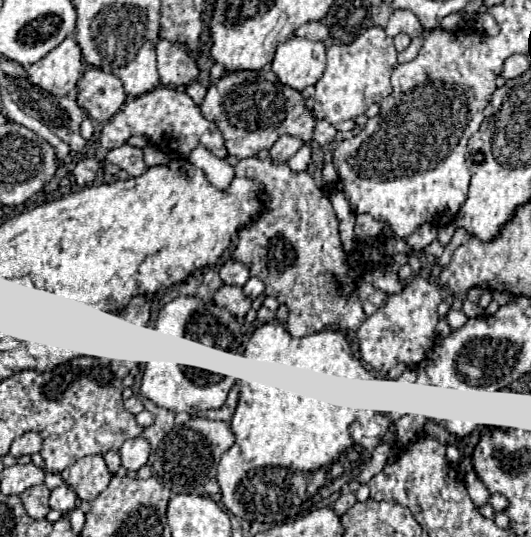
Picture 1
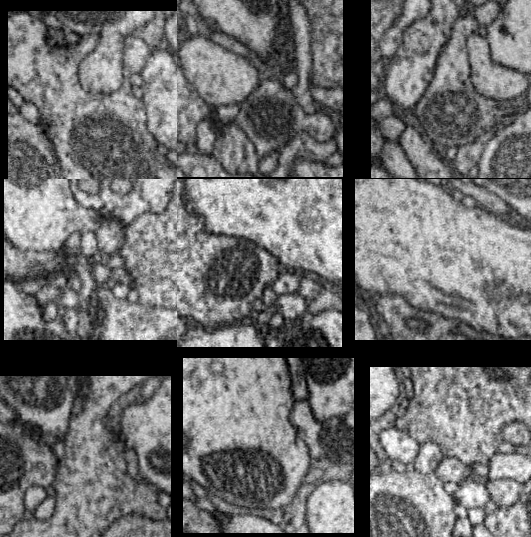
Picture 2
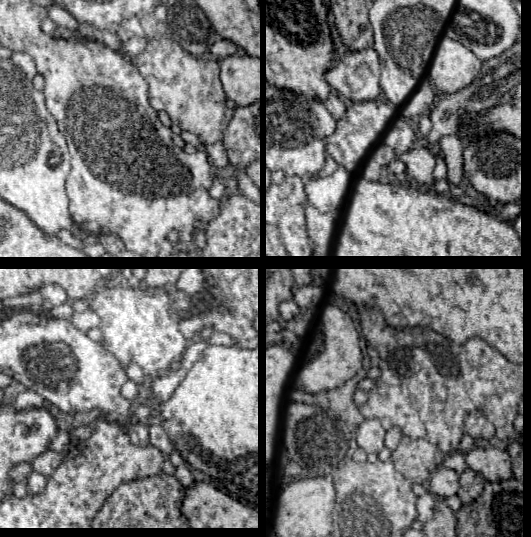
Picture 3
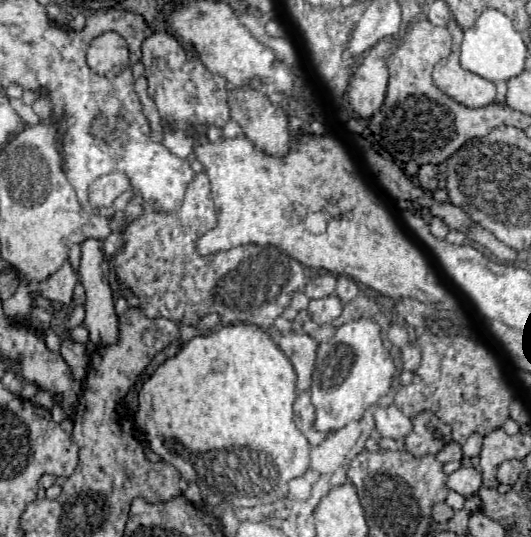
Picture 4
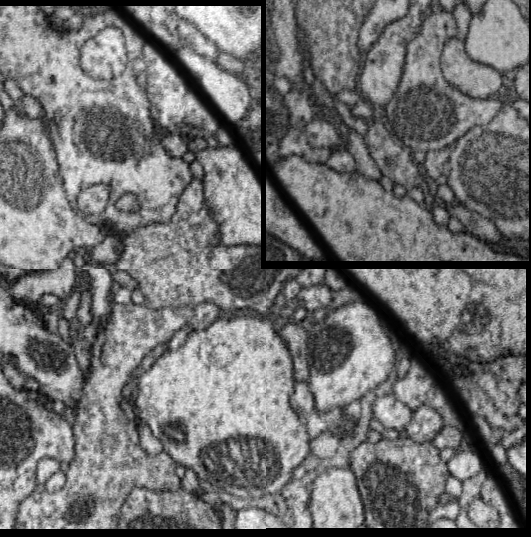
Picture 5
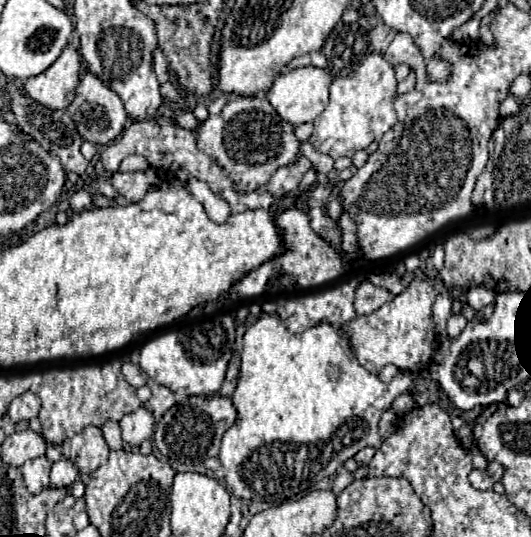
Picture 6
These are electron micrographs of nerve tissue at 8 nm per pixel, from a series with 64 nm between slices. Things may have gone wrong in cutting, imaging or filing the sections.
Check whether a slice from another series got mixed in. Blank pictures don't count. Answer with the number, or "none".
none

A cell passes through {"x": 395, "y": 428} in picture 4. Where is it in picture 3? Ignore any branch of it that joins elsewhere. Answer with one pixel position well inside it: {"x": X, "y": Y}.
{"x": 371, "y": 436}

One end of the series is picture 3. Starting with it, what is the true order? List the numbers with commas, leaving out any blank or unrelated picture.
3, 1, 6, 2, 5, 4

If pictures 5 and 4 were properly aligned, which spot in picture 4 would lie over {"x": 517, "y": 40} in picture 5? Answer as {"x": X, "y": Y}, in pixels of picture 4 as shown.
{"x": 510, "y": 52}

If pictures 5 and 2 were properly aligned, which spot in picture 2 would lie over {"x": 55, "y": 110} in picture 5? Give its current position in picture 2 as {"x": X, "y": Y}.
{"x": 56, "y": 123}

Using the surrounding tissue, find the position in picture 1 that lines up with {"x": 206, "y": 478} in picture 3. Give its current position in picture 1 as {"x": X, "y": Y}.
{"x": 326, "y": 497}

